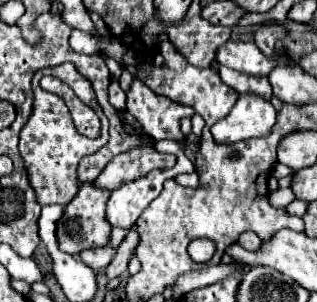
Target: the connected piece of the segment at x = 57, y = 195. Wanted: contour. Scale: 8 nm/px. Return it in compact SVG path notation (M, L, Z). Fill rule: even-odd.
M69 62L61 64L61 66L53 66L53 68L41 68L37 70L37 74L33 76L33 94L35 94L35 102L33 102L33 114L29 118L29 122L25 124L25 128L21 130L21 140L19 140L19 150L21 150L21 156L27 164L27 170L29 170L29 182L31 186L35 188L35 194L37 194L37 200L45 206L45 204L67 204L73 200L73 196L77 194L79 190L79 182L77 182L77 164L83 156L89 156L93 152L97 152L101 146L105 146L105 142L109 140L109 120L107 116L103 114L97 98L95 98L95 92L93 92L93 86L91 82L81 76L77 72L77 68ZM45 74L53 74L57 78L61 78L63 82L67 82L71 86L73 92L79 94L79 98L91 106L97 116L101 118L101 134L99 138L91 140L83 134L77 132L71 116L69 116L69 110L65 106L65 102L55 96L55 94L49 94L45 92L41 86L39 86L39 80L45 76Z

